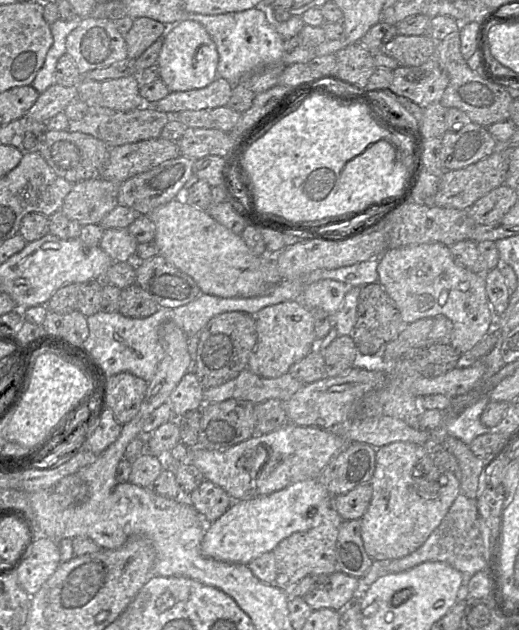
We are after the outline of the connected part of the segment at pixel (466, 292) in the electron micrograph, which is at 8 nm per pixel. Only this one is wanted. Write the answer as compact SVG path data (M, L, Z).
M442 243L386 249L379 257L377 273L378 283L395 302L404 326L443 315L453 323L449 344L462 355L468 354L495 327L495 314L487 297L484 274L457 264L450 248Z

